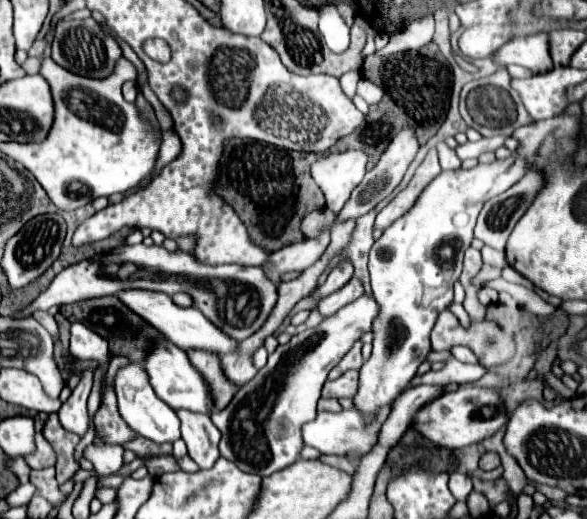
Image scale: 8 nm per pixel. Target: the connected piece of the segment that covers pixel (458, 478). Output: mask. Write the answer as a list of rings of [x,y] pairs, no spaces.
[[[453,472],[453,474],[451,474],[451,480],[449,480],[449,490],[451,490],[451,494],[453,494],[459,502],[463,502],[463,500],[469,496],[469,492],[473,490],[473,482],[471,482],[471,478],[469,478],[467,474]]]

